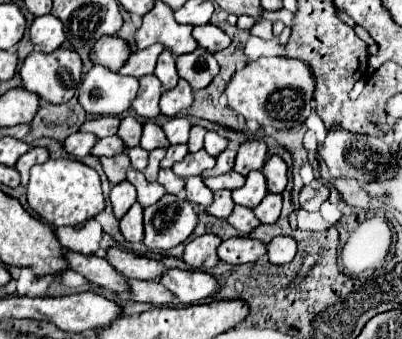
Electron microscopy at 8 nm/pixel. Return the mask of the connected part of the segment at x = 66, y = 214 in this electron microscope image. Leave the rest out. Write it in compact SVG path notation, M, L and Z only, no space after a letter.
M49 159L41 165L33 165L31 179L27 183L27 203L29 207L47 223L61 225L81 225L95 217L105 207L105 197L101 191L101 179L95 169L77 159Z

